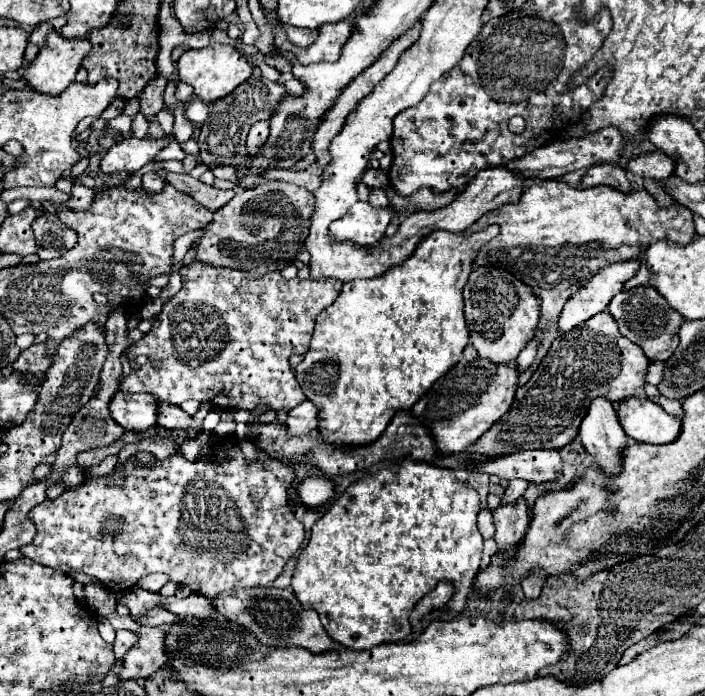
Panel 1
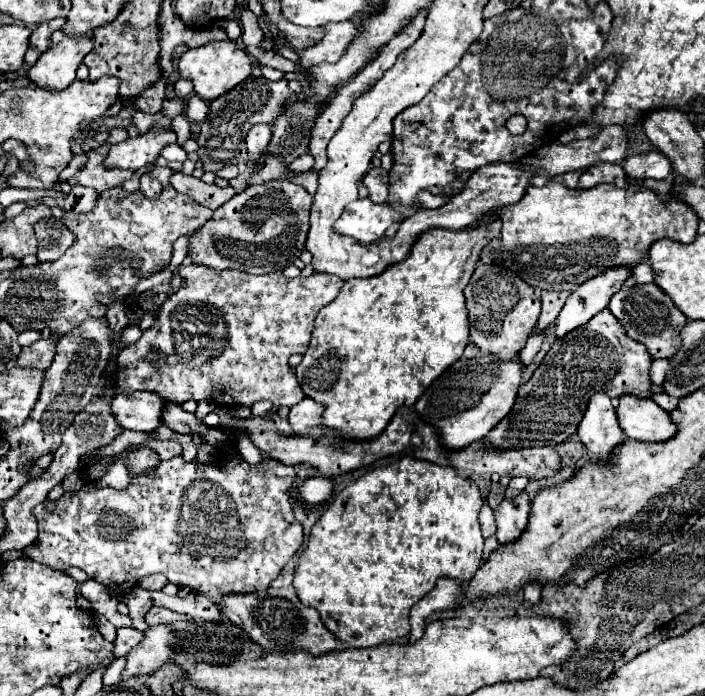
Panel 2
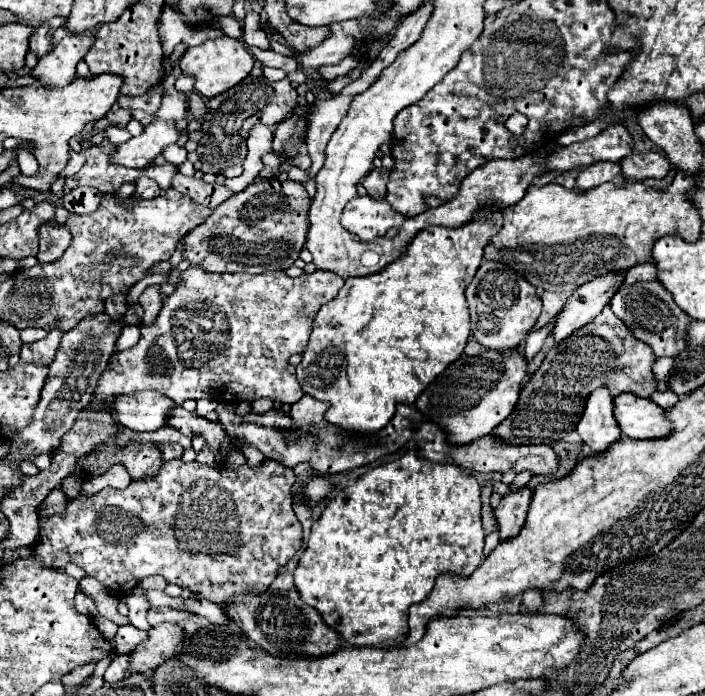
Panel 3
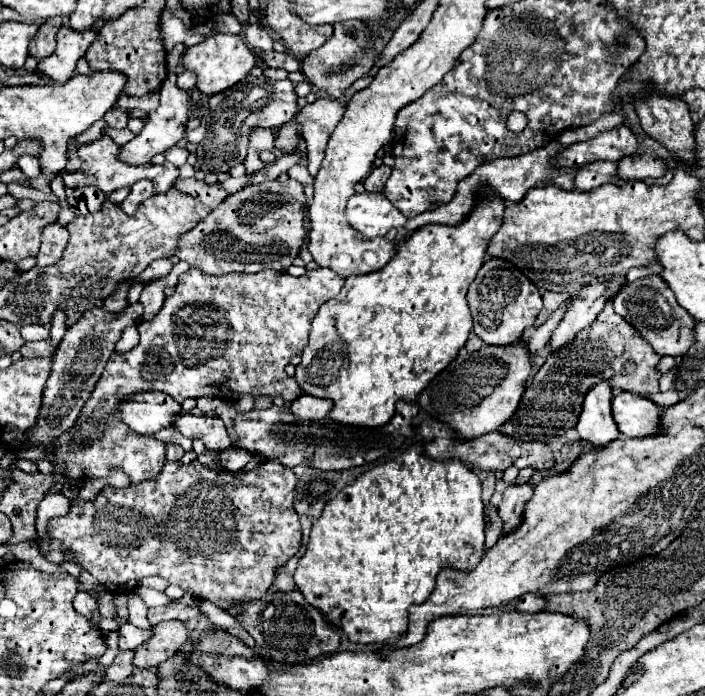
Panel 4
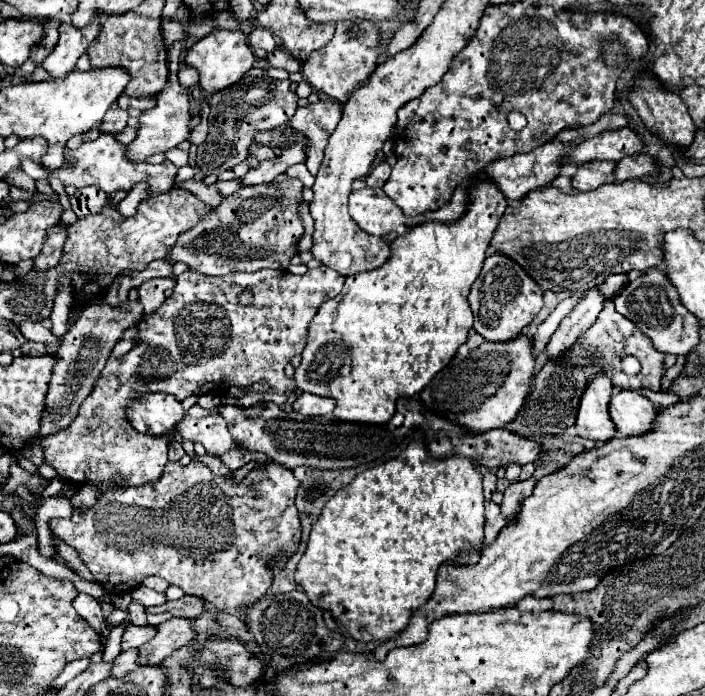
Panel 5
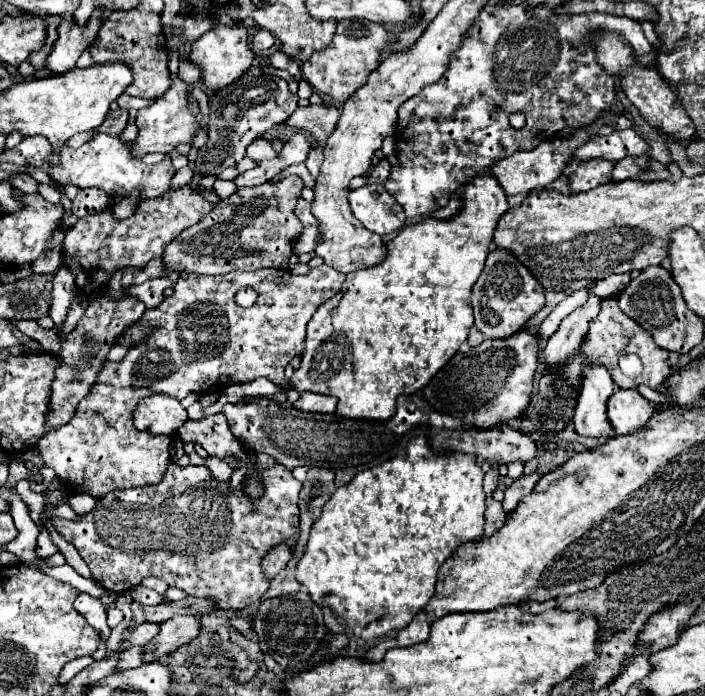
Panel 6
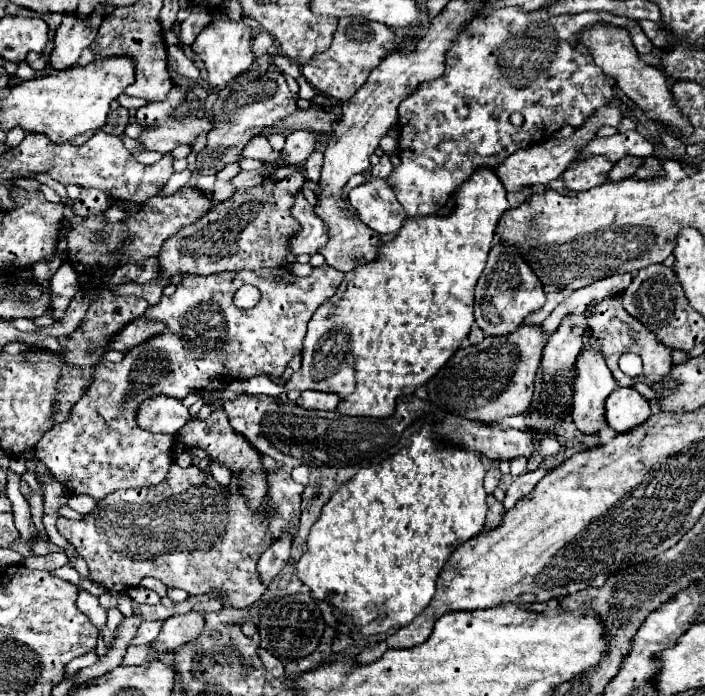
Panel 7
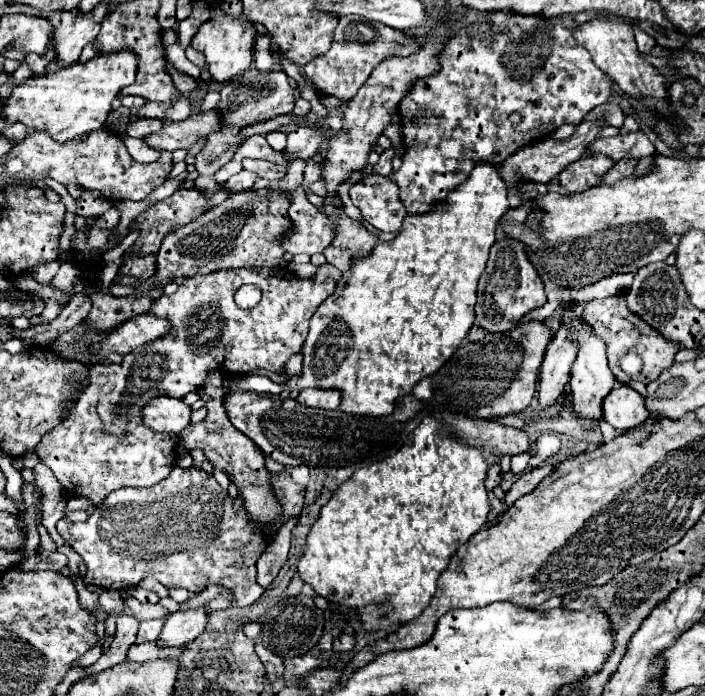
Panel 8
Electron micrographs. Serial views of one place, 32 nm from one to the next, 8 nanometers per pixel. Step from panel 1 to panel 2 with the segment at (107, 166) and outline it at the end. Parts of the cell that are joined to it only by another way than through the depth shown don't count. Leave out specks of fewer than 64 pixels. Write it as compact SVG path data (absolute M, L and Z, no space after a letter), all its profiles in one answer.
M158 126L156 130L148 130L144 136L128 138L120 144L114 144L104 160L104 168L140 170L146 164L152 164L160 150L172 142L176 142L176 134Z

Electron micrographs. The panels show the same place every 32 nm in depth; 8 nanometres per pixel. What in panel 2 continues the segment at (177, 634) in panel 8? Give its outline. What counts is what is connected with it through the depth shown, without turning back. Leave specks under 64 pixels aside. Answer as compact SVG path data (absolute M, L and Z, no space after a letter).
M152 626L144 630L144 638L136 648L126 654L126 668L122 676L146 676L156 672L164 662L170 660L170 642L172 628L170 626Z

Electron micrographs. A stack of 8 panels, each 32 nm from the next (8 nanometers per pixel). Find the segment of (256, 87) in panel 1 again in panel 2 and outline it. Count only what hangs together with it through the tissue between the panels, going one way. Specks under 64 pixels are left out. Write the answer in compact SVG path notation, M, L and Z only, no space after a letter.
M258 72L252 74L248 80L244 80L244 84L238 84L236 88L232 88L228 96L220 96L220 100L216 102L212 100L212 104L208 104L210 112L198 136L198 146L200 146L198 160L202 168L208 172L214 172L228 164L244 164L248 160L248 154L246 154L248 130L258 122L270 124L276 116L280 116L280 108L284 108L284 104L292 100L296 100L296 94L290 92L286 80L270 82Z

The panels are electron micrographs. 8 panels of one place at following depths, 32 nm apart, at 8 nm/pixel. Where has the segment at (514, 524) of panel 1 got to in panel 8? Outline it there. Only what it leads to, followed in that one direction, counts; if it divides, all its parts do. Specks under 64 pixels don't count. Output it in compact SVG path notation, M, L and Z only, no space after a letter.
M544 464L544 466L540 466L540 468L534 468L534 470L530 470L530 472L522 474L522 476L510 486L510 492L506 492L504 504L506 504L506 506L512 506L520 496L530 494L530 492L540 484L540 480L542 480L544 476L548 476L548 472L552 472L552 468L554 468L554 466Z

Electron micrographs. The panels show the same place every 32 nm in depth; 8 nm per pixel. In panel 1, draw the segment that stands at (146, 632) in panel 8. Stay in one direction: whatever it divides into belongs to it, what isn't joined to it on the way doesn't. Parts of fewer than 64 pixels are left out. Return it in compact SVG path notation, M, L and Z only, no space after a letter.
M116 630L116 640L112 644L116 660L120 660L132 648L132 644L136 644L136 634L132 634L128 630Z

